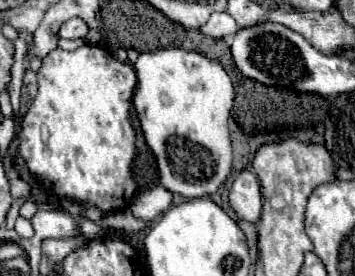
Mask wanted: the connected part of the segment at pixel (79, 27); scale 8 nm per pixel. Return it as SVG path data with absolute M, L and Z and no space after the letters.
M78 17L66 21L66 23L58 29L58 37L62 37L62 39L86 37L86 33L88 33L88 27L86 27L86 23L84 23L82 19L78 19Z

